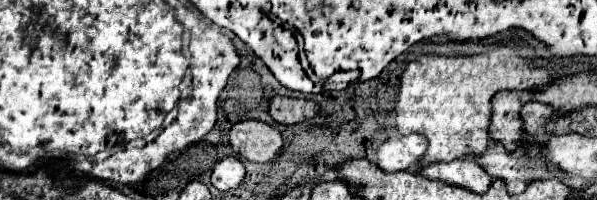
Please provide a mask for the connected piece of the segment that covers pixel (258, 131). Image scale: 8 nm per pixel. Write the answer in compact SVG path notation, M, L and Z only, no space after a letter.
M241 120L229 130L229 144L235 154L251 162L269 162L283 146L277 128L261 120Z

